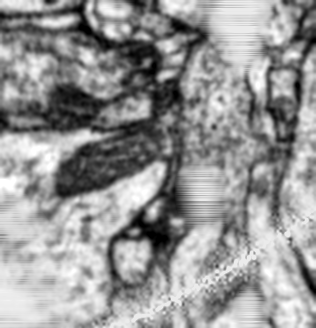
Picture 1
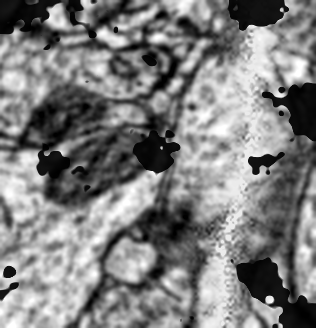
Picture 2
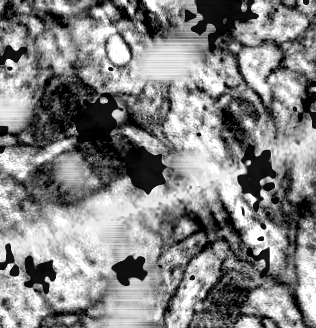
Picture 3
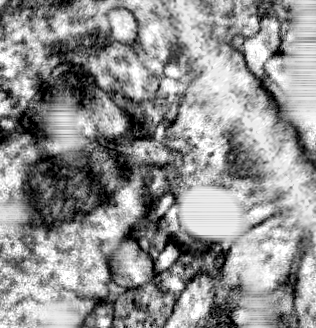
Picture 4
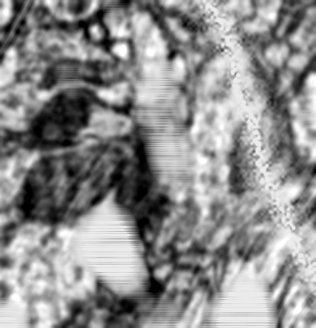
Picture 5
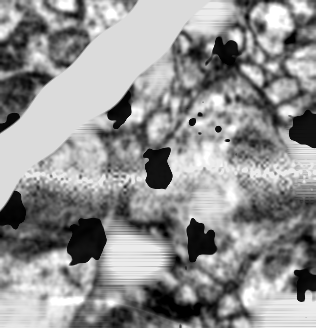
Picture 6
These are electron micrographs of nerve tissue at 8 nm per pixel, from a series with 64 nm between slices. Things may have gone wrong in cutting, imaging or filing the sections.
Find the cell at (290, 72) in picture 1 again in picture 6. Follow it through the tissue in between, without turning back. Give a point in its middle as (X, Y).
(282, 89)

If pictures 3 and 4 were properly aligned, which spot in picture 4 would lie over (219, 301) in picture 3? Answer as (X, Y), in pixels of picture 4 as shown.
(222, 315)

